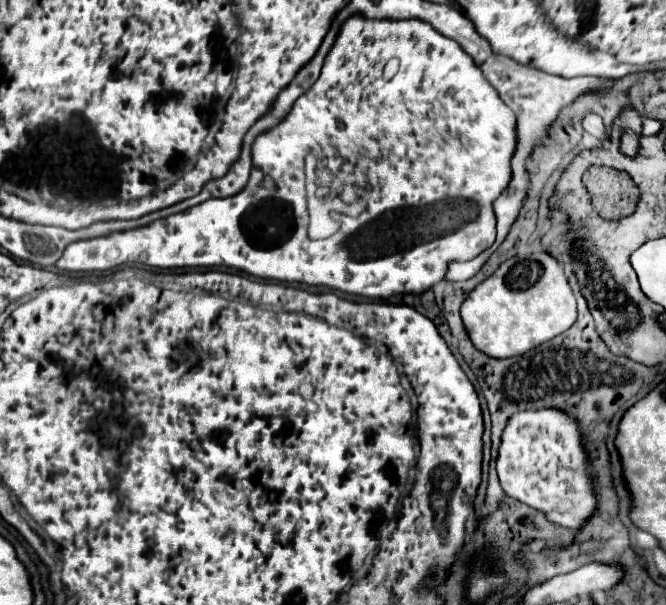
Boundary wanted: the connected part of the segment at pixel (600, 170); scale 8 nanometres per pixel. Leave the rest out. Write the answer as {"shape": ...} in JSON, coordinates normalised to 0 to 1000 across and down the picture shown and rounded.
{"shape":[[[886,274],[874,298],[901,357],[934,360],[955,347],[961,314],[940,284],[913,274]]]}

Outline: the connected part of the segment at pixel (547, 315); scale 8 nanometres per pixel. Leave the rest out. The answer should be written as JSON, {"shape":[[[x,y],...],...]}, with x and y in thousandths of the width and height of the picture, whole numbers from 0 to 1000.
{"shape":[[[823,417],[772,423],[718,469],[694,502],[709,569],[736,592],[769,592],[835,559],[865,532],[865,496],[841,436]]]}

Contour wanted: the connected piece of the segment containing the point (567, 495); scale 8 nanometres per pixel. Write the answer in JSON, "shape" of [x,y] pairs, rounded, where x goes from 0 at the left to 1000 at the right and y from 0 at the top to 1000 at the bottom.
{"shape":[[[790,678],[769,688],[754,721],[745,774],[757,813],[814,846],[829,866],[865,876],[895,840],[874,717],[865,694],[841,678]]]}

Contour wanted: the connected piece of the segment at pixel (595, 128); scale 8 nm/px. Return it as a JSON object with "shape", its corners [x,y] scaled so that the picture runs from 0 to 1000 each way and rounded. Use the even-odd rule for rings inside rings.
{"shape":[[[883,185],[883,188],[877,192],[874,205],[877,205],[877,215],[880,215],[880,218],[886,218],[886,221],[892,221],[892,225],[898,225],[898,228],[910,228],[910,215],[907,215],[904,195],[901,195],[898,188]]]}

